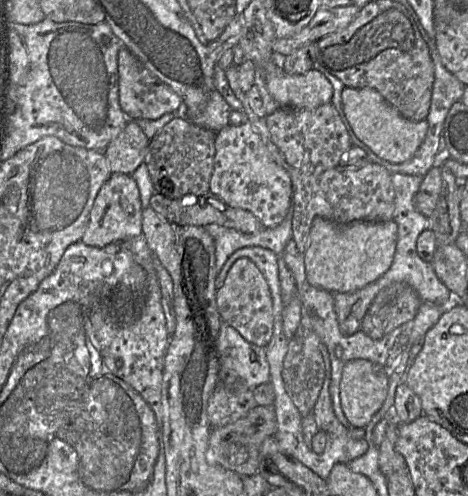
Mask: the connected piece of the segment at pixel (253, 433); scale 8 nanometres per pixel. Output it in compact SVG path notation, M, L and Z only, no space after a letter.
M257 405L245 417L211 430L206 460L210 465L219 465L241 477L255 475L258 473L261 444L276 432L277 419L274 405Z

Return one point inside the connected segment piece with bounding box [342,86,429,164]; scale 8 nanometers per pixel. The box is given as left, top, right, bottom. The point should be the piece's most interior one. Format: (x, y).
(393, 137)

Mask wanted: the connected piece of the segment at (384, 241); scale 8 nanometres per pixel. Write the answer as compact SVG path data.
M317 217L304 253L308 282L332 293L354 292L382 277L391 268L398 243L398 224L389 221L356 220L347 224Z

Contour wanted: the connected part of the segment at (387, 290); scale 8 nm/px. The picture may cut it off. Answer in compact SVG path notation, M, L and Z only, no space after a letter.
M394 282L383 288L365 315L361 330L378 340L394 329L415 319L422 305L418 293L405 282Z

